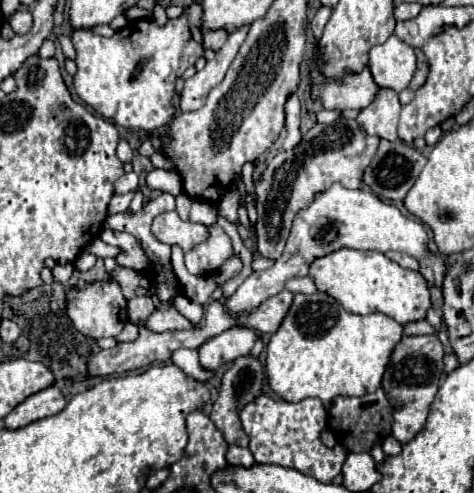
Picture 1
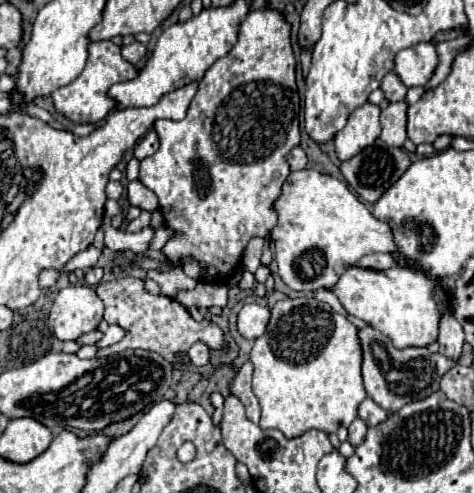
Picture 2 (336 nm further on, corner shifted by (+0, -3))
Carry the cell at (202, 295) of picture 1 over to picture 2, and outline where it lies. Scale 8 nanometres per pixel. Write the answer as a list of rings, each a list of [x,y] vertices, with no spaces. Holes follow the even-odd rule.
[[[194,343],[188,351],[188,357],[194,365],[206,365],[210,361],[210,353],[208,353],[208,347],[204,343]]]

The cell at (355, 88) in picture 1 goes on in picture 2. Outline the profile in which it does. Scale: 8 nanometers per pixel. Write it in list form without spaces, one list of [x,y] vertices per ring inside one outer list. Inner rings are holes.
[[[388,73],[388,75],[382,79],[380,89],[384,91],[384,95],[386,95],[388,101],[402,101],[404,95],[406,95],[406,87],[402,85],[402,81],[400,81],[394,73]]]

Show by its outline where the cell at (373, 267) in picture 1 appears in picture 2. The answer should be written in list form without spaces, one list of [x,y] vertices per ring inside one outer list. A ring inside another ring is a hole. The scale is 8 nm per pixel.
[[[348,267],[336,287],[334,295],[340,299],[346,313],[364,319],[368,325],[392,339],[396,349],[426,347],[438,337],[438,321],[448,309],[450,297],[428,275],[412,267],[392,267],[386,271]]]

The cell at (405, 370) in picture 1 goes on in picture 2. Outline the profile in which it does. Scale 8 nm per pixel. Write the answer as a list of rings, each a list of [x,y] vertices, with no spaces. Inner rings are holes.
[[[372,327],[360,329],[358,337],[362,341],[362,351],[364,351],[362,377],[364,377],[366,393],[388,413],[400,411],[406,403],[412,403],[412,401],[418,401],[436,393],[440,389],[442,375],[450,367],[458,365],[440,353],[430,353],[426,347],[396,349],[386,335],[382,335],[380,331]]]

